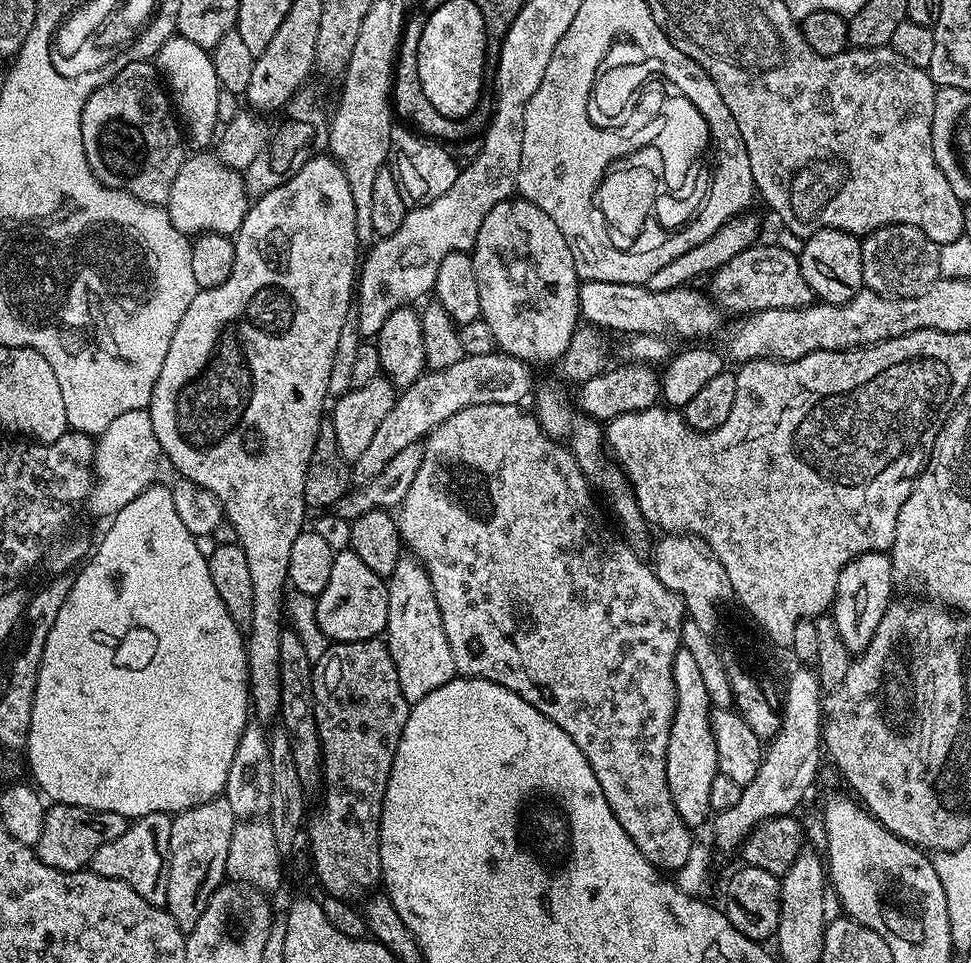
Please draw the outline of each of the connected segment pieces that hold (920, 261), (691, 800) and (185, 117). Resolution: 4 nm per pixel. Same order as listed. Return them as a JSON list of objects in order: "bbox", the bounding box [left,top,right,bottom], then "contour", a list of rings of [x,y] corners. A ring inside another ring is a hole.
[{"bbox":[862,224,940,297],"contour":[[[891,224],[867,233],[862,244],[864,288],[882,297],[916,297],[924,293],[940,275],[940,247],[917,227]]]},{"bbox":[666,647,720,830],"contour":[[[680,647],[676,651],[672,673],[674,674],[674,686],[676,687],[676,709],[670,726],[670,742],[666,750],[666,782],[670,790],[670,798],[674,798],[674,806],[682,818],[682,822],[686,822],[689,828],[696,830],[699,829],[698,826],[704,819],[706,819],[705,821],[709,819],[712,812],[710,806],[710,782],[714,782],[714,778],[720,770],[718,766],[718,750],[714,746],[714,730],[712,729],[714,709],[710,702],[710,694],[706,692],[702,673],[698,670],[695,659],[690,655],[690,650]]]},{"bbox":[154,34,222,149],"contour":[[[173,34],[156,53],[154,63],[162,73],[163,83],[167,85],[174,97],[174,108],[182,121],[182,128],[187,139],[191,143],[193,140],[197,144],[195,146],[197,149],[207,149],[218,132],[220,124],[218,94],[222,90],[218,82],[218,74],[214,74],[211,51],[190,42],[190,38],[182,38],[178,34]]]}]

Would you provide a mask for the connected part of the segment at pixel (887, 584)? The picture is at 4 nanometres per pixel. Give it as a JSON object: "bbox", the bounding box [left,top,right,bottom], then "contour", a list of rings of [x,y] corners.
{"bbox":[830,552,894,654],"contour":[[[888,552],[862,554],[850,561],[838,574],[836,597],[832,600],[830,615],[834,626],[838,626],[838,634],[848,652],[859,654],[866,650],[866,646],[870,646],[870,638],[874,638],[874,630],[878,630],[882,614],[894,599],[892,588],[892,558]]]}

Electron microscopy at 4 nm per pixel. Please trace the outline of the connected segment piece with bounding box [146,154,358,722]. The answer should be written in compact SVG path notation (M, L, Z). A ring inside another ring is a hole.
M317 154L313 160L306 162L306 166L302 166L302 170L298 170L298 174L294 174L294 178L290 178L290 182L270 190L249 207L246 218L234 237L234 243L236 245L234 270L230 270L230 278L226 278L222 286L199 289L194 302L190 302L186 314L182 314L182 322L178 322L178 330L174 330L174 338L170 338L170 350L166 354L166 362L162 362L162 374L158 374L158 382L152 391L152 401L148 403L146 411L150 414L150 422L154 426L154 438L158 438L167 463L169 465L172 463L180 471L179 475L183 479L210 490L210 494L218 498L223 519L233 524L240 548L246 554L246 563L250 565L250 582L254 586L254 618L250 625L252 633L249 631L246 636L250 708L257 721L265 722L264 720L275 721L280 715L278 662L280 633L286 624L284 587L287 589L290 584L288 571L294 540L306 528L304 483L308 463L320 433L320 421L326 416L324 400L329 399L330 366L334 366L334 350L338 350L338 334L342 334L342 326L350 319L350 305L353 303L354 289L358 284L356 215L354 197L350 194L350 182L346 182L346 174L331 155Z

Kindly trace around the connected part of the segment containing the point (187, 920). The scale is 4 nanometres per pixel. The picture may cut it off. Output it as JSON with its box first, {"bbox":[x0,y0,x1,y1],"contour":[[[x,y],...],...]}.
{"bbox":[166,796,238,934],"contour":[[[215,796],[213,800],[202,802],[198,806],[188,808],[185,812],[177,812],[172,816],[170,826],[170,862],[168,863],[168,881],[166,882],[166,907],[168,913],[178,922],[185,934],[198,926],[198,918],[202,918],[202,910],[206,910],[206,902],[226,880],[226,858],[230,846],[230,834],[234,834],[238,821],[230,802],[223,796]]]}

